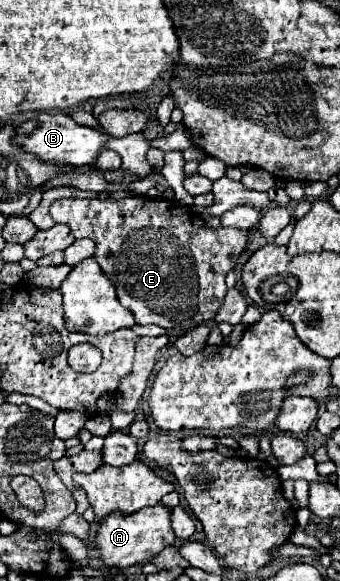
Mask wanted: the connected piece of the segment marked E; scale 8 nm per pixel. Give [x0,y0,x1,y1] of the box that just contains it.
[50,197,248,329]

